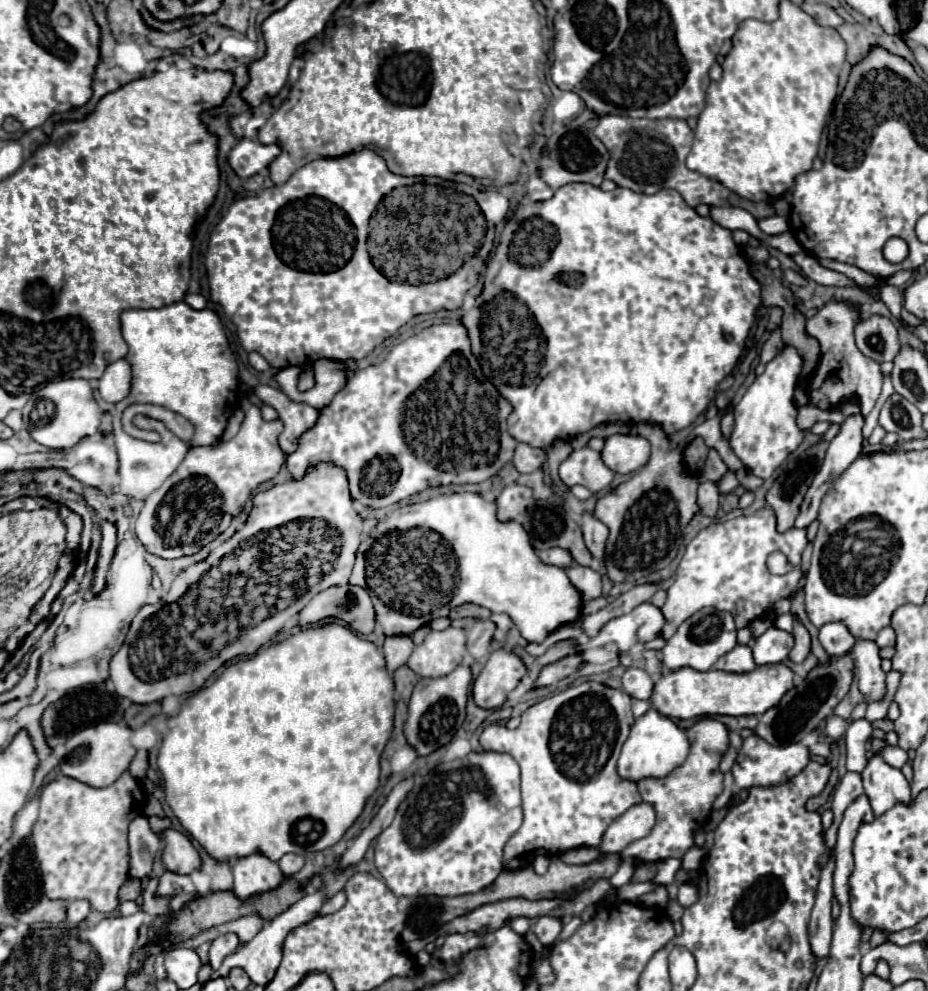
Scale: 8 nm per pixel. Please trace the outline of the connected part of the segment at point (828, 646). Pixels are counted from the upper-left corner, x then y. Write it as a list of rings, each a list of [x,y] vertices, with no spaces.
[[[827,623],[827,625],[823,625],[821,631],[819,631],[819,641],[821,641],[823,649],[831,657],[847,655],[855,645],[853,635],[847,631],[847,627],[843,623]]]

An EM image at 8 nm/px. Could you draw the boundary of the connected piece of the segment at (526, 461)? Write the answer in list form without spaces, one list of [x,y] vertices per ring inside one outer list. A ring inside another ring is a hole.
[[[519,443],[515,449],[515,457],[513,457],[513,465],[517,467],[519,473],[531,473],[541,469],[541,465],[545,463],[545,451],[543,449],[535,449],[527,443]]]

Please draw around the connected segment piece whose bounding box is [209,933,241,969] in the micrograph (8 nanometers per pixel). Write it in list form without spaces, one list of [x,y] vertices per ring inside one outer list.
[[[227,933],[227,935],[217,937],[211,943],[211,949],[209,949],[209,963],[211,963],[211,967],[217,969],[227,955],[231,955],[231,953],[235,953],[239,949],[239,945],[241,943],[239,943],[239,939],[237,939],[235,933]]]

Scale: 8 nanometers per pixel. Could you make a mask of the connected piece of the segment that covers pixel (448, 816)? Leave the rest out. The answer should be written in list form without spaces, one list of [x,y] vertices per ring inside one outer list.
[[[493,751],[469,753],[463,759],[453,759],[449,763],[441,763],[431,773],[415,779],[415,785],[409,791],[409,795],[403,799],[403,803],[399,805],[393,823],[375,841],[375,867],[381,873],[381,877],[385,879],[387,887],[395,895],[413,897],[413,895],[467,895],[467,893],[475,893],[475,891],[481,891],[483,887],[491,885],[495,881],[495,877],[503,871],[503,865],[501,865],[503,847],[505,847],[507,839],[511,839],[511,835],[515,835],[515,831],[519,831],[521,825],[523,825],[521,787],[519,787],[519,765],[515,763],[515,759],[511,759],[511,755],[507,755],[507,753],[493,753]]]

